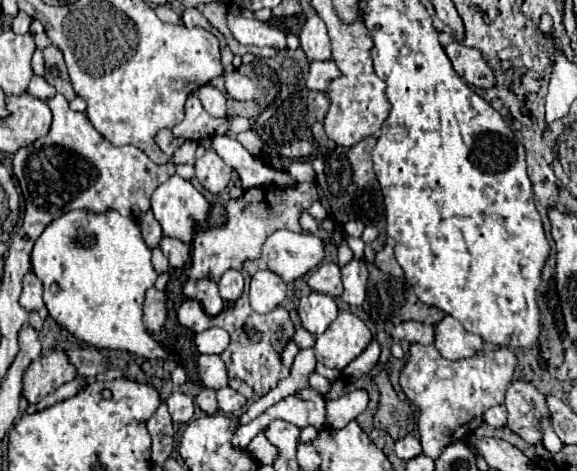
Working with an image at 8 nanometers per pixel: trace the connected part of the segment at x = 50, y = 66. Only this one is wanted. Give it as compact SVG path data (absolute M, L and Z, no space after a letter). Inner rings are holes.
M49 45L47 49L43 49L43 55L45 55L45 79L47 79L47 83L53 85L57 89L57 93L61 93L67 101L73 101L77 95L71 87L67 67L63 61L63 53L59 51L59 47Z

